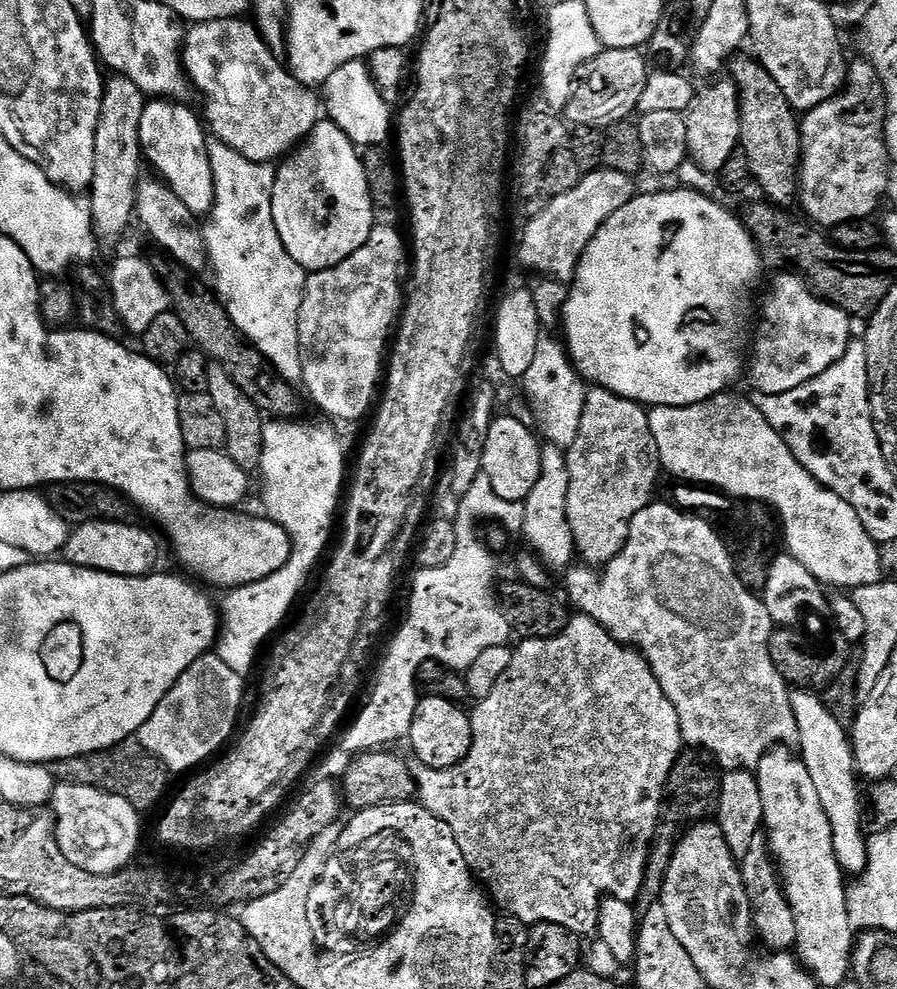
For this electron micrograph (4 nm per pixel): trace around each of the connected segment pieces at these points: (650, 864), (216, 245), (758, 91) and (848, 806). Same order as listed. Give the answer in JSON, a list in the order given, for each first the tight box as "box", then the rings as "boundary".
[{"box":[639,747,720,906],"boundary":[[[685,747],[674,762],[668,780],[664,783],[664,799],[660,822],[648,848],[646,874],[642,882],[639,903],[651,906],[659,901],[664,893],[666,874],[670,870],[670,858],[674,858],[674,850],[686,829],[694,824],[707,821],[716,811],[716,799],[720,796],[720,777],[716,759],[701,748]]]},{"box":[203,139,309,382],"boundary":[[[213,139],[208,146],[208,157],[214,174],[214,206],[203,225],[204,251],[208,254],[207,267],[212,268],[216,279],[214,291],[224,309],[230,314],[234,326],[262,355],[269,360],[273,369],[289,382],[302,377],[300,361],[300,339],[298,338],[298,314],[302,310],[302,298],[306,290],[309,273],[282,246],[278,226],[274,226],[272,195],[276,181],[276,168],[271,163],[259,164],[250,158],[242,158],[230,146]]]},{"box":[730,54,800,206],"boundary":[[[736,54],[730,60],[730,79],[736,84],[740,94],[740,142],[748,165],[752,171],[751,179],[765,192],[767,199],[777,206],[792,206],[798,200],[798,181],[800,178],[800,120],[796,109],[786,102],[786,94],[782,94],[778,82],[766,74],[766,70],[755,58]]]},{"box":[792,690,868,874],"boundary":[[[812,690],[792,692],[794,718],[800,731],[798,755],[804,761],[806,770],[810,770],[814,790],[818,790],[818,798],[822,798],[826,818],[830,818],[834,850],[840,867],[845,873],[859,874],[868,861],[868,842],[866,832],[860,829],[860,788],[856,785],[858,773],[852,753],[852,741],[845,725],[840,724],[838,718],[830,714],[827,703],[816,696],[819,695]]]}]

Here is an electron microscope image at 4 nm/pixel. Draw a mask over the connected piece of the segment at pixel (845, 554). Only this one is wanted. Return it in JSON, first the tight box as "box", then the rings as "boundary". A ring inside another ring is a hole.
{"box":[648,395,880,590],"boundary":[[[732,395],[711,396],[709,400],[690,406],[652,408],[648,412],[650,434],[654,434],[663,471],[673,472],[684,480],[693,480],[693,485],[711,486],[733,498],[767,506],[778,521],[782,544],[788,547],[785,548],[787,555],[802,562],[802,566],[806,566],[821,585],[834,584],[838,590],[855,590],[880,583],[880,545],[870,538],[866,526],[862,526],[858,509],[814,479],[798,462],[790,446],[780,437],[780,432],[770,426],[747,395]]]}

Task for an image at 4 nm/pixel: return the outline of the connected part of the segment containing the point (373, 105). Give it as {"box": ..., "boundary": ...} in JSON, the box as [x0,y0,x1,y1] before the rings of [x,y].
{"box":[322,60,393,146],"boundary":[[[364,60],[346,62],[346,66],[338,66],[338,70],[330,74],[328,81],[322,85],[322,104],[327,119],[335,122],[357,146],[383,145],[388,131],[391,128],[393,131],[393,109],[384,101],[382,94],[378,94]]]}

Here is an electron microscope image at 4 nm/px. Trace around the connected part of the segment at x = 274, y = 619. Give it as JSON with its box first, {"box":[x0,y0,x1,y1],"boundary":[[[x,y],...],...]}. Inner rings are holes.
{"box":[216,566,309,678],"boundary":[[[284,566],[266,579],[231,589],[220,606],[220,629],[216,643],[216,655],[226,662],[241,678],[247,677],[262,642],[283,622],[309,572],[292,572]]]}

